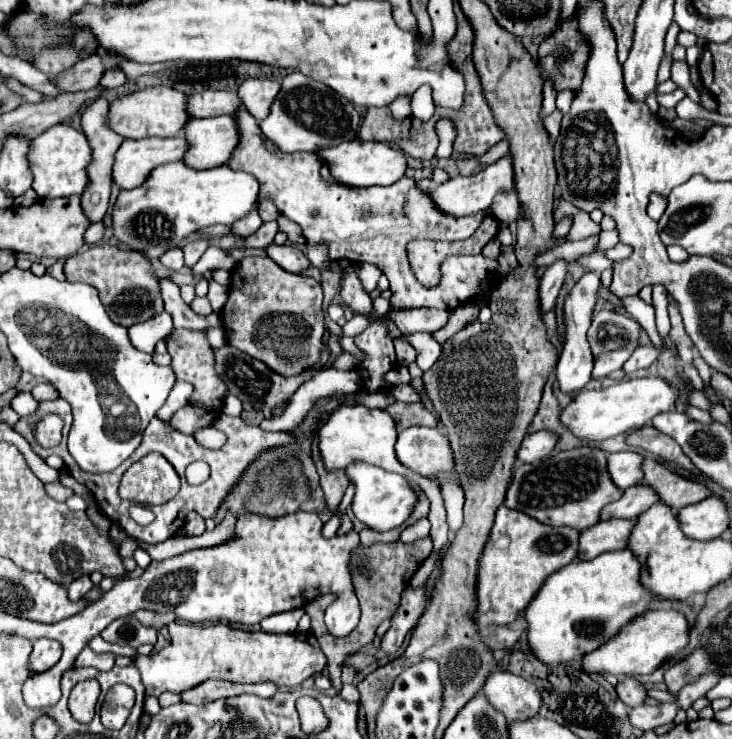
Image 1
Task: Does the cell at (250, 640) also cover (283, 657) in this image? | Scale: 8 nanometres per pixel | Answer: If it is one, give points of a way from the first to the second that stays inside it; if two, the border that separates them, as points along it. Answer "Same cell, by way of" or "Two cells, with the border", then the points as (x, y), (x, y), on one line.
Same cell, by way of (265, 656)

